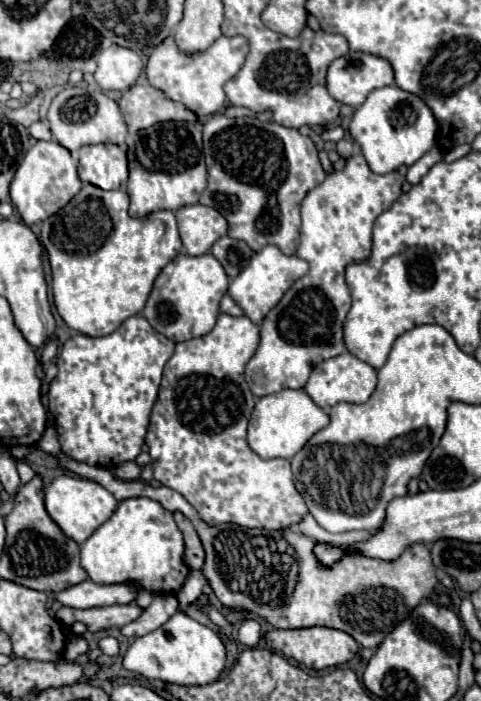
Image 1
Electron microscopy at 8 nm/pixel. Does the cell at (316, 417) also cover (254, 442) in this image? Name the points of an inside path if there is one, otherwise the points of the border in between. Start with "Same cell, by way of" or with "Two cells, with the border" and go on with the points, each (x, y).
Same cell, by way of (310, 414), (284, 432)

